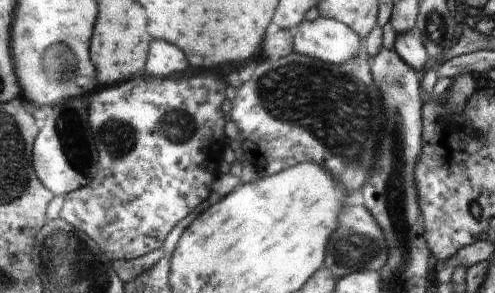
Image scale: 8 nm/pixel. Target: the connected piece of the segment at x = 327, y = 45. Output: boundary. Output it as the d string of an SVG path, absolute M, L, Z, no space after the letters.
M322 18L300 23L293 35L293 52L338 67L359 57L362 39L346 24Z

